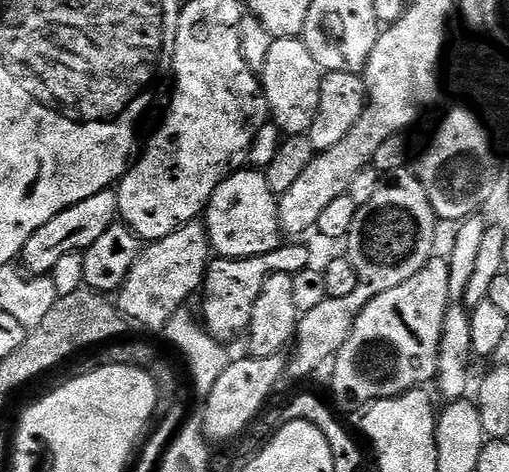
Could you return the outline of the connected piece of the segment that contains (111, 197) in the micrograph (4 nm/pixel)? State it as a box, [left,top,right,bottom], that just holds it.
[21,187,119,275]

